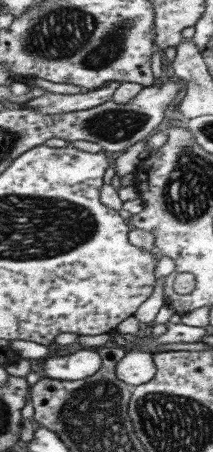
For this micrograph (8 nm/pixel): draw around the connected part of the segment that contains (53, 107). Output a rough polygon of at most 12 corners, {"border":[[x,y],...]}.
{"border":[[121,83],[87,93],[44,95],[21,106],[52,114],[96,108],[112,101]]}

